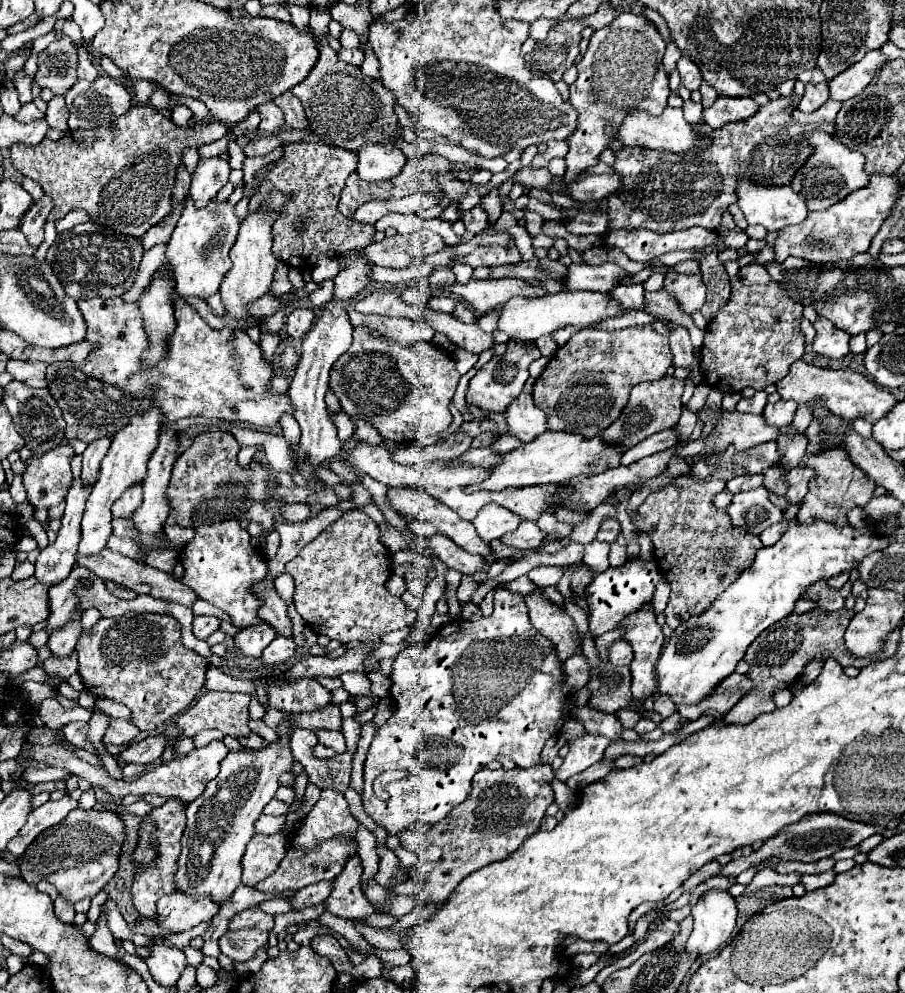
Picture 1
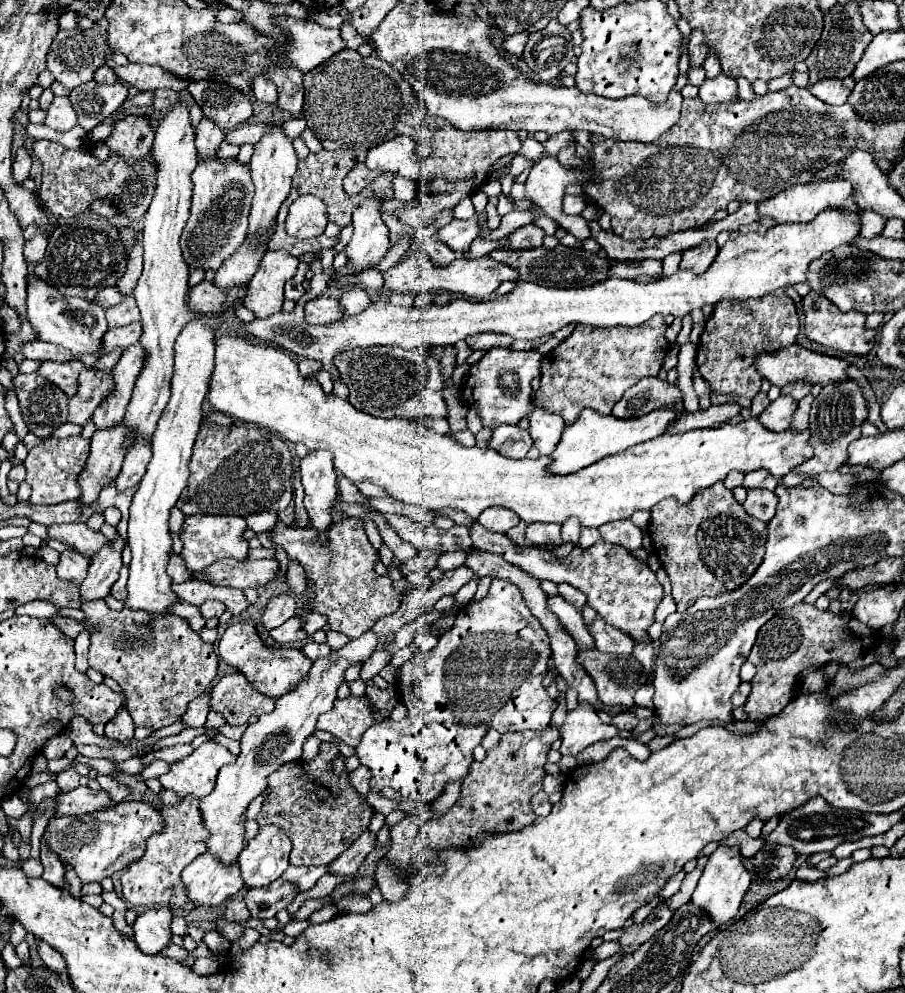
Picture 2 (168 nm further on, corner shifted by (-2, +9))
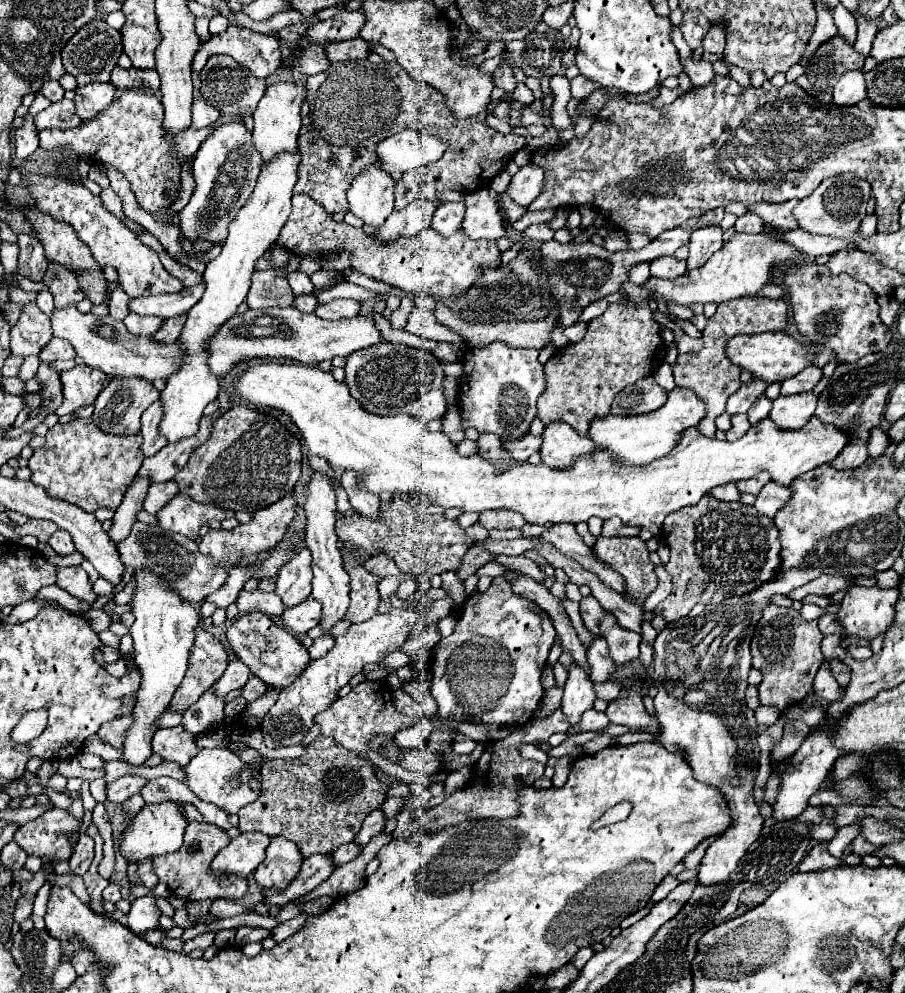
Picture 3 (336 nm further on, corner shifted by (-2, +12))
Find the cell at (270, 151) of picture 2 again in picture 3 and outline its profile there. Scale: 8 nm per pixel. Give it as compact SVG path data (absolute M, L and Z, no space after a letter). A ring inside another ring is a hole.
M280 82L274 86L268 86L266 94L262 96L256 112L254 112L254 144L258 152L262 154L264 162L268 162L276 152L294 152L296 150L296 140L298 132L302 126L302 116L300 116L300 106L308 96L308 88L302 82Z

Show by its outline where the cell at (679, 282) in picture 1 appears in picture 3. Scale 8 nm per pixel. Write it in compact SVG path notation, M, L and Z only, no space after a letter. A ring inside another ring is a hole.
M706 226L690 236L690 256L688 256L688 268L700 268L704 266L712 254L716 254L722 248L722 228L720 226Z

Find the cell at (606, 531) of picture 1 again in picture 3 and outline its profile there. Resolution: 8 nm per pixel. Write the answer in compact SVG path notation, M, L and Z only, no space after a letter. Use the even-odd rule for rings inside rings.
M606 520L602 526L602 536L638 536L640 528L638 526L628 526L622 520Z

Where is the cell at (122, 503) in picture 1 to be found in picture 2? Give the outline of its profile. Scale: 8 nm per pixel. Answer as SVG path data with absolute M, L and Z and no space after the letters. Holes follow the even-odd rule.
M140 441L136 443L136 447L132 447L128 451L128 455L124 457L124 465L122 465L122 471L120 475L114 479L118 491L126 491L126 489L132 489L138 485L138 481L142 479L144 471L146 471L146 465L148 465L148 459L152 457L152 451L150 451L150 445Z

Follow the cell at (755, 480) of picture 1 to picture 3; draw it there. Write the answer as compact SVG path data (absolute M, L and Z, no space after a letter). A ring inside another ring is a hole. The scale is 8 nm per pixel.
M722 484L720 488L712 488L712 494L716 500L724 500L724 502L738 502L740 500L740 492L736 490L736 486L730 484Z

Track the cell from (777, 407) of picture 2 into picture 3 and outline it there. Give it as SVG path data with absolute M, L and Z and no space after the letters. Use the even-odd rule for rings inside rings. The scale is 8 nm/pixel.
M814 392L804 394L792 394L792 396L778 396L774 400L774 408L770 412L770 418L780 426L788 430L798 430L804 426L810 416L816 410L818 396Z

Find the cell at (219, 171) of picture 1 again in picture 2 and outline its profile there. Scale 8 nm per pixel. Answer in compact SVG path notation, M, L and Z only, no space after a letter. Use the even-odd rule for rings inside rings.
M202 119L196 133L196 149L198 149L198 163L208 163L210 159L218 157L218 147L224 141L224 131L216 127L210 119Z

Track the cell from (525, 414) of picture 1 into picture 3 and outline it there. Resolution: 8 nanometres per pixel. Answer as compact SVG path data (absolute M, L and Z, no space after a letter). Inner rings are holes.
M564 422L548 424L542 438L544 438L544 444L542 444L540 456L544 464L548 464L550 468L570 468L576 458L588 456L596 450L590 438L578 436Z

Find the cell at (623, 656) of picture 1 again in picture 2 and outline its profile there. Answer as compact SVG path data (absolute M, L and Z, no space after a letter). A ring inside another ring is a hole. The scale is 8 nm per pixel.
M596 617L596 621L588 627L590 635L594 637L596 649L604 653L618 653L618 655L630 655L634 649L634 641L624 635L622 631L616 631L616 627L604 623L604 619Z

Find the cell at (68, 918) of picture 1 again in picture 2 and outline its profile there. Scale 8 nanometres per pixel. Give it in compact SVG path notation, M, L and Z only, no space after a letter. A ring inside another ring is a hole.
M40 847L40 851L42 851L42 853L40 853L40 861L42 861L42 865L44 865L44 875L42 875L42 879L48 881L48 883L52 883L52 885L58 885L60 889L68 889L68 887L66 887L66 879L64 879L66 867L64 867L60 861L56 861L56 855L48 853L46 847Z

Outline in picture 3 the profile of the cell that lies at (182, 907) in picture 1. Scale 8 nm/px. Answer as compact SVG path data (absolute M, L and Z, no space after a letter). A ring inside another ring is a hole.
M262 832L238 834L220 854L214 858L212 868L216 874L248 876L264 860L268 848L268 836Z

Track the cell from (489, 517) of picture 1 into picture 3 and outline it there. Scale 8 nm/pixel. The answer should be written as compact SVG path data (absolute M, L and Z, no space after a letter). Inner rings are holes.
M488 510L480 514L478 520L486 530L504 530L504 528L522 528L526 524L524 516L512 510Z

